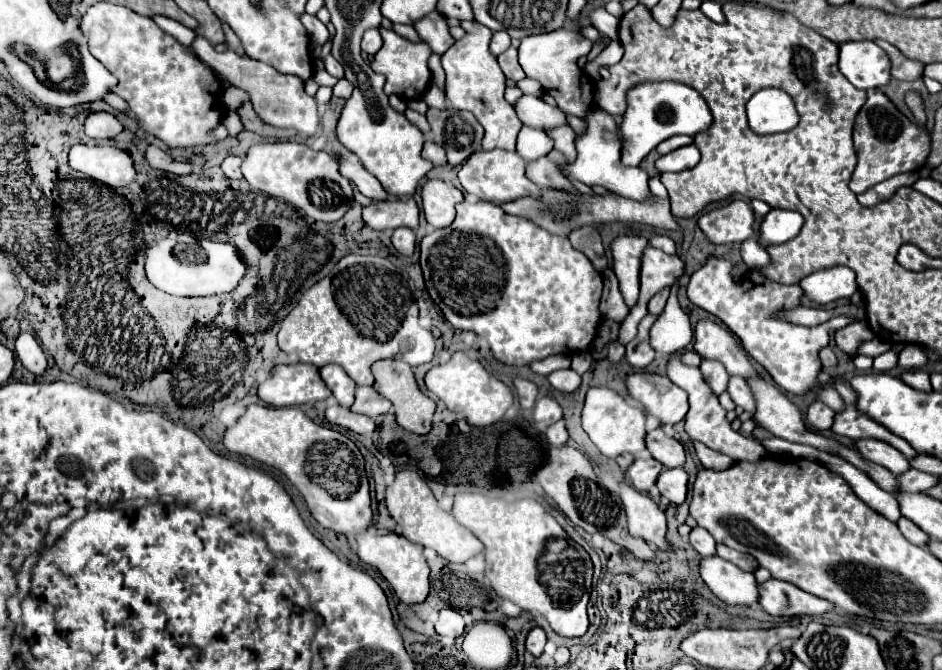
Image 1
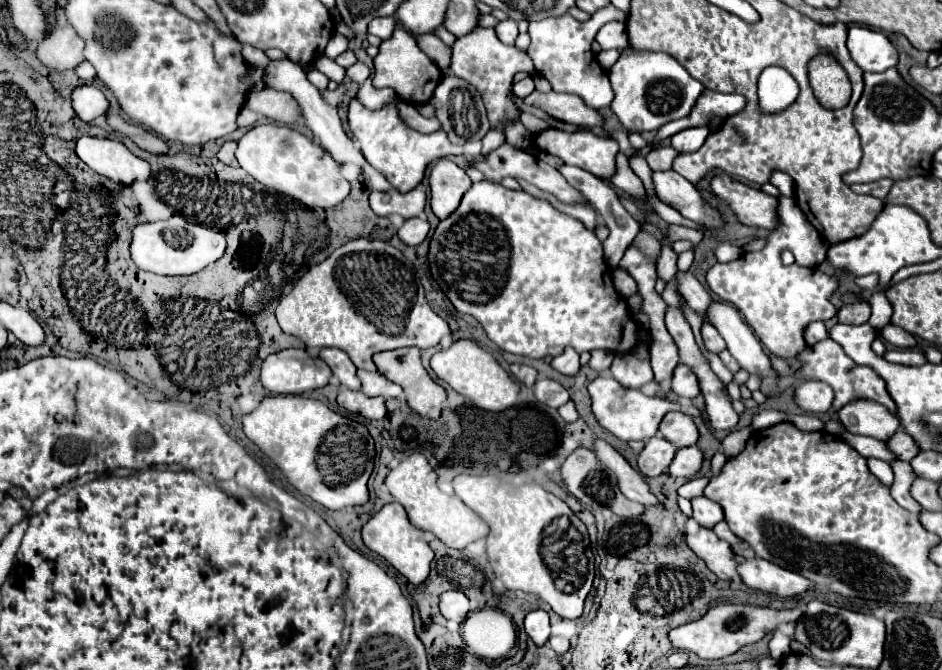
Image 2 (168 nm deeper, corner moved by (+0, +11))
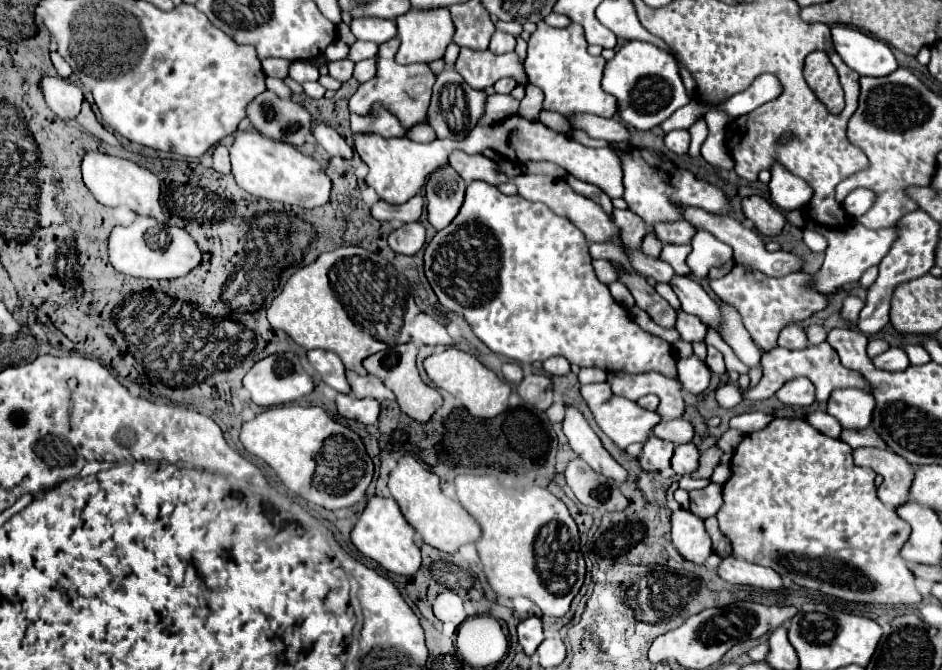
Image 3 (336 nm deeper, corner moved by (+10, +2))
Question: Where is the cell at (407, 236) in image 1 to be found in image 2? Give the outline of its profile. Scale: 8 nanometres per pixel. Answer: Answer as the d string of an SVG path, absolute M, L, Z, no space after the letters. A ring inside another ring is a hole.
M408 218L398 230L398 238L408 246L418 246L424 242L428 232L430 232L430 224L426 218Z

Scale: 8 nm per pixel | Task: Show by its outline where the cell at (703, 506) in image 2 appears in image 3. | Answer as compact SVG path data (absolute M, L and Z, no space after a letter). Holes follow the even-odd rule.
M710 483L706 489L690 491L690 511L700 519L708 519L708 515L716 515L722 505L722 487Z

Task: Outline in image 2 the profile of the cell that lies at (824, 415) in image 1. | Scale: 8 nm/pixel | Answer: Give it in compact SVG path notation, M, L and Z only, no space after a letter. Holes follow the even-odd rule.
M806 380L800 382L794 390L794 402L810 414L818 414L818 412L828 412L832 406L832 388L826 382L820 380Z

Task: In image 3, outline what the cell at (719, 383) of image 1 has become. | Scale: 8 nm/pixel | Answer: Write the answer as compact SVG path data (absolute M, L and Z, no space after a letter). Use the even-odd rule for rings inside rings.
M680 311L680 313L678 313L678 321L676 321L676 331L678 331L680 337L682 337L684 341L688 341L688 343L694 343L694 341L702 343L702 341L706 339L706 331L708 331L708 329L706 329L706 325L704 325L698 317Z

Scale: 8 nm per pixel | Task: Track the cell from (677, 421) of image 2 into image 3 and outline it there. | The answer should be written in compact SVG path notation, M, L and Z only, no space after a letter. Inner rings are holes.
M664 419L660 421L652 433L662 439L662 441L670 441L674 445L682 445L682 443L690 443L694 437L694 429L688 421L684 419Z

